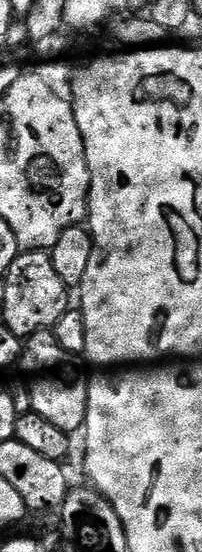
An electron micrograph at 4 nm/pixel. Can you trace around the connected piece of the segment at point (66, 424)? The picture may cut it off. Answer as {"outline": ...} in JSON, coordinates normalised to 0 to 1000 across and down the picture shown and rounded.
{"outline":[[[272,601],[178,603],[119,618],[109,649],[119,670],[109,676],[149,701],[158,746],[208,752],[208,759],[248,759],[248,766],[267,766],[267,774],[307,774],[307,781],[327,781],[342,788],[371,786],[371,777],[376,783],[411,779],[446,725],[446,683],[426,674],[426,661],[416,676],[416,661],[396,654],[411,652],[381,641],[327,636],[327,629],[307,629],[307,621],[287,621]]]}

